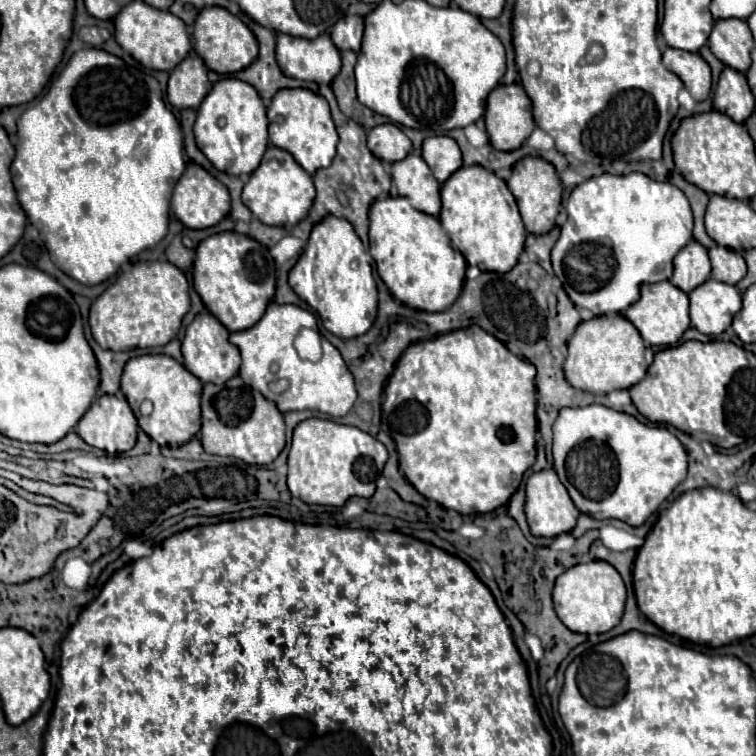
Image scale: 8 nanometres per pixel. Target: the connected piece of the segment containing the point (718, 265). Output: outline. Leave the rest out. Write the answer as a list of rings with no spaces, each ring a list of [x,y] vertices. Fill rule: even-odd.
[[[715,245],[709,249],[709,259],[711,259],[711,277],[729,285],[737,285],[745,273],[747,273],[747,265],[743,259],[741,251],[733,251],[721,245]]]

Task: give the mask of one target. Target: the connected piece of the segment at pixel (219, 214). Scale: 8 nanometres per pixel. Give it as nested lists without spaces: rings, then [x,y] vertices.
[[[189,163],[183,177],[179,179],[179,185],[173,189],[171,199],[171,211],[173,215],[189,229],[207,229],[217,225],[231,209],[231,199],[227,193],[227,187],[217,181],[213,175],[209,175],[201,165]]]

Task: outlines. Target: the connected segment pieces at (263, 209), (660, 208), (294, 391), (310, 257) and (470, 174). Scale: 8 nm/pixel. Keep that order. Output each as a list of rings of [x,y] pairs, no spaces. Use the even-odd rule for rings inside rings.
[[[269,145],[261,165],[251,173],[247,185],[243,187],[243,203],[265,225],[279,225],[289,229],[307,217],[313,201],[315,201],[313,177],[287,151],[273,145]]]
[[[643,173],[591,177],[577,185],[565,205],[565,223],[561,237],[553,247],[551,261],[555,275],[563,281],[563,289],[577,307],[589,309],[593,315],[623,313],[629,305],[639,301],[641,285],[667,281],[673,275],[675,255],[691,241],[693,215],[687,197],[671,183],[659,183]]]
[[[275,301],[267,305],[267,311],[259,319],[257,325],[253,325],[251,329],[239,331],[239,333],[231,333],[229,337],[229,341],[237,345],[241,351],[243,363],[241,363],[239,375],[243,381],[247,381],[247,385],[263,393],[267,399],[275,401],[281,413],[297,411],[297,409],[313,409],[313,411],[327,413],[331,417],[341,417],[351,409],[351,405],[357,399],[353,375],[349,373],[339,351],[325,337],[321,339],[321,347],[323,347],[321,361],[319,363],[303,361],[293,347],[293,339],[303,327],[317,329],[317,319],[313,317],[313,313],[297,305],[279,305]],[[279,377],[287,379],[289,387],[285,389],[285,393],[275,395],[269,389],[269,383]]]
[[[327,217],[323,225],[315,225],[301,259],[289,273],[289,285],[319,313],[323,327],[341,339],[367,333],[377,317],[379,299],[369,255],[357,233],[341,217]],[[351,263],[357,263],[357,267],[351,267]]]
[[[481,165],[461,167],[445,181],[445,185],[441,185],[441,203],[443,209],[439,221],[453,247],[461,251],[469,265],[495,273],[507,273],[517,265],[527,231],[517,203],[503,179]]]

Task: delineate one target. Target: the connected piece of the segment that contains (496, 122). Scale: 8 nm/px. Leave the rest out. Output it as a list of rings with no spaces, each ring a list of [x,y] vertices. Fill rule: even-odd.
[[[519,83],[497,85],[491,91],[491,97],[487,99],[485,125],[487,125],[489,141],[497,151],[515,151],[527,141],[527,137],[535,129],[535,121],[533,121],[533,115],[531,115],[531,101],[529,101],[525,89]]]

